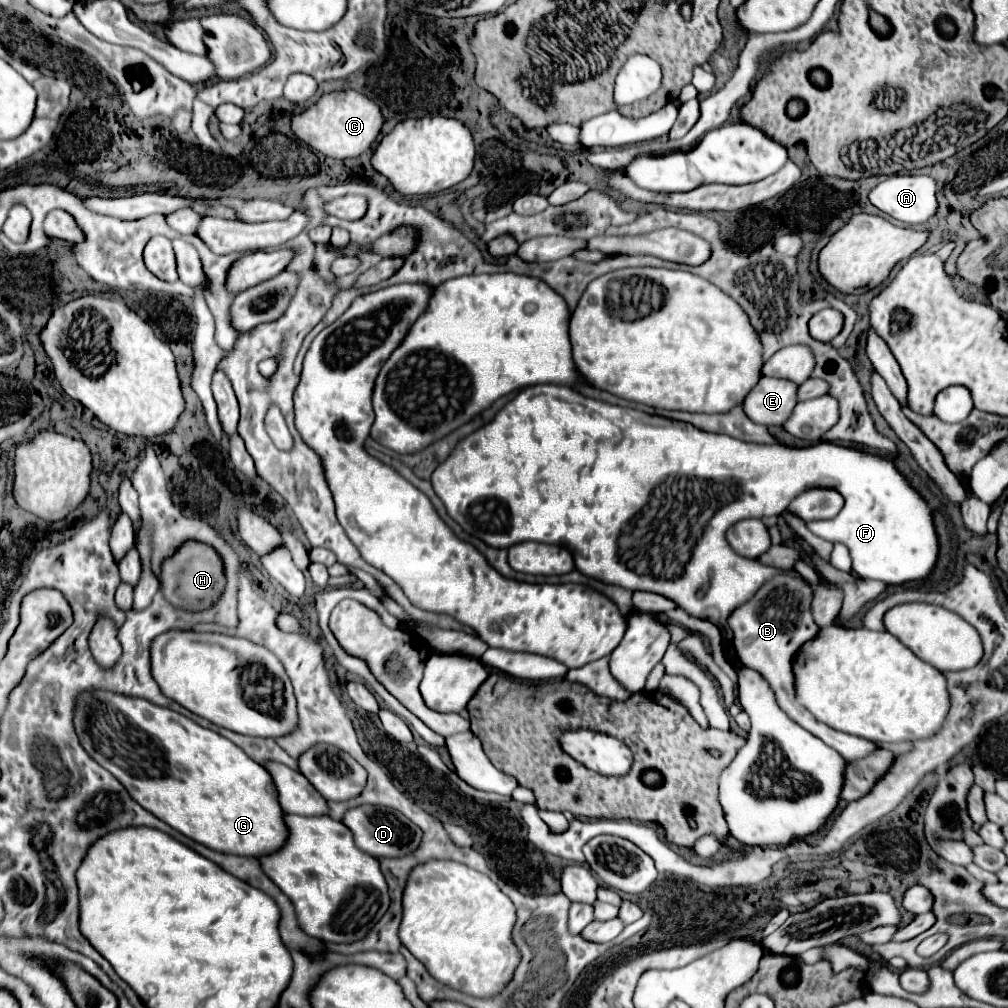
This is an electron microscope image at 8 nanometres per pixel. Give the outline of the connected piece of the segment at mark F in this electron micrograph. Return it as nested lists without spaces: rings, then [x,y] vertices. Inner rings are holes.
[[[540,384],[524,388],[490,424],[466,436],[448,460],[434,470],[430,480],[448,514],[468,534],[486,544],[510,548],[524,540],[536,540],[566,546],[574,554],[576,568],[586,576],[628,590],[658,592],[698,618],[710,618],[716,610],[714,622],[724,630],[726,640],[730,638],[730,614],[782,572],[782,568],[738,556],[724,538],[724,532],[742,520],[742,514],[750,514],[754,494],[762,494],[762,488],[778,490],[778,494],[762,494],[762,518],[780,516],[790,500],[804,490],[834,488],[844,496],[840,520],[832,522],[832,526],[816,526],[824,540],[840,542],[834,544],[830,554],[830,566],[836,570],[900,586],[928,578],[940,556],[930,504],[888,456],[836,444],[790,448],[744,442],[726,434],[698,430],[686,422],[612,406],[566,386]]]

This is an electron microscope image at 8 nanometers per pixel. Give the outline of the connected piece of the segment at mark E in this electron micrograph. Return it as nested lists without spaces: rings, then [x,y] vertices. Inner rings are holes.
[[[764,376],[746,396],[744,412],[764,426],[784,424],[798,404],[798,384],[784,378]]]

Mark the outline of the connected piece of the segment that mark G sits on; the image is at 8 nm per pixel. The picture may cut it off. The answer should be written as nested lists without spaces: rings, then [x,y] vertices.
[[[112,692],[80,694],[74,712],[76,734],[84,750],[110,770],[128,790],[128,794],[156,818],[164,820],[174,830],[200,842],[216,852],[262,858],[278,852],[288,842],[288,826],[284,810],[278,802],[278,790],[266,768],[248,758],[228,738],[198,726],[186,716],[154,706],[146,700],[126,698]]]

